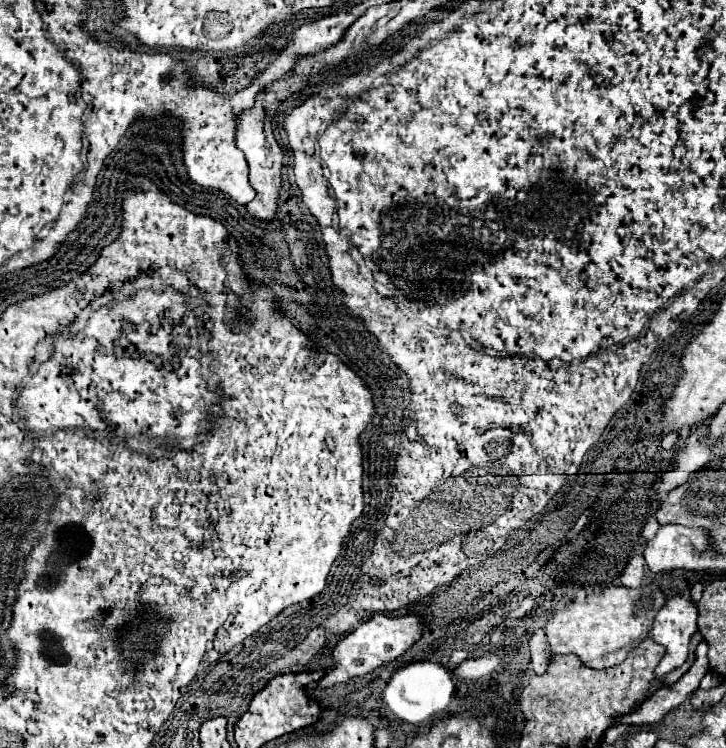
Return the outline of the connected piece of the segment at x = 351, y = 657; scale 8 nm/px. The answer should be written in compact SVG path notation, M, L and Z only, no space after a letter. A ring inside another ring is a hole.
M375 615L371 617L367 623L363 623L361 627L357 627L353 633L345 635L333 649L331 659L333 659L333 669L329 669L319 681L317 687L325 689L325 687L333 687L335 683L343 683L349 681L351 677L359 677L365 675L369 671L373 671L375 667L393 661L397 657L401 657L401 653L405 653L419 637L421 637L421 629L423 623L413 617L385 617L385 615Z

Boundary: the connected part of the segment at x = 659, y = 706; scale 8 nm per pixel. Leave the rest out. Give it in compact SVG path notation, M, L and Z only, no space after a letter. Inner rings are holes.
M701 643L697 647L697 659L691 665L691 669L673 685L661 687L657 693L653 693L649 699L641 703L641 707L629 715L623 715L615 720L616 724L633 725L657 725L659 721L665 719L665 715L679 705L683 705L699 687L699 681L709 669L707 661L707 643Z

